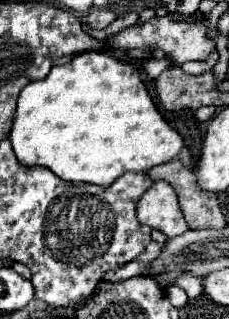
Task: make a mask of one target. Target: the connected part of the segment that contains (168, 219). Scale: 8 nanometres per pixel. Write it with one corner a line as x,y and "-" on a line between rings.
155,181
137,203
137,217
141,223
159,229
167,237
183,235
189,227
177,201
177,193
167,181

